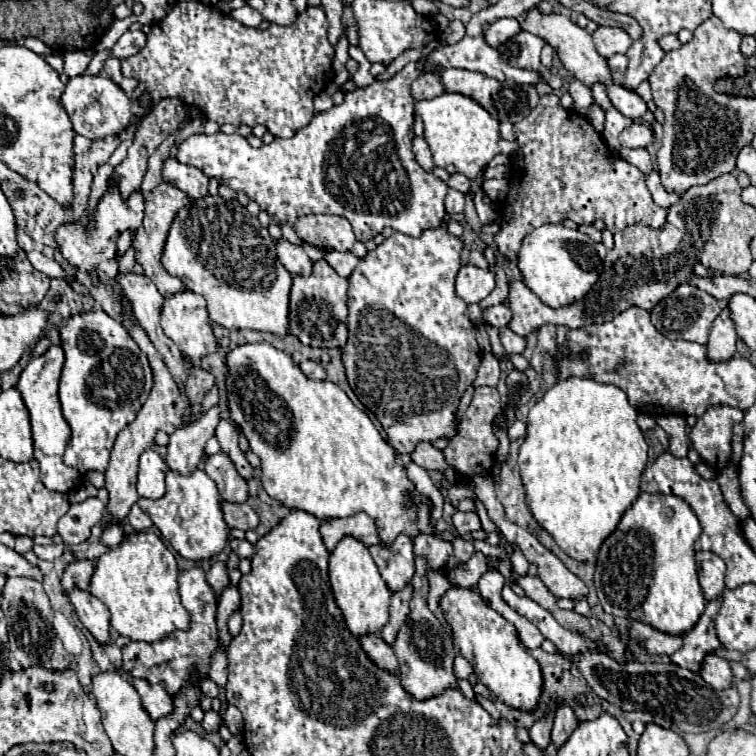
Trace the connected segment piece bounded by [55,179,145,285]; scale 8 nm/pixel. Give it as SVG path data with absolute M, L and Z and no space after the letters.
M111 179L109 189L105 191L105 195L99 199L99 203L95 207L91 229L87 229L87 225L83 221L71 221L71 223L59 225L59 229L55 231L55 241L57 241L59 253L69 265L91 275L93 283L99 285L97 265L101 261L113 259L117 255L117 245L115 245L117 237L123 231L137 231L141 227L143 215L145 215L145 197L143 197L141 189L135 189L135 193L131 193L129 197L121 197L119 187L115 185L115 179Z

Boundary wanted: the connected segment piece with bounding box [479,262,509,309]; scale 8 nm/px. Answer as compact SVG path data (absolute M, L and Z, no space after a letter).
M499 262L495 265L495 289L484 300L479 303L481 309L503 303L508 298L509 284L503 269Z

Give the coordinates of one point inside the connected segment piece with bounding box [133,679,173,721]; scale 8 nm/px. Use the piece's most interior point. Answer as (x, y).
(157, 703)

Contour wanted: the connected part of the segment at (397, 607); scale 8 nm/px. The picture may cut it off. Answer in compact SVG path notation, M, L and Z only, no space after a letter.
M407 585L405 589L393 593L393 597L391 597L391 615L389 615L387 625L385 625L383 631L381 631L383 641L389 643L389 645L395 641L401 625L403 625L403 623L407 621L407 617L409 617L409 599L411 599L411 593L413 593L413 587Z

